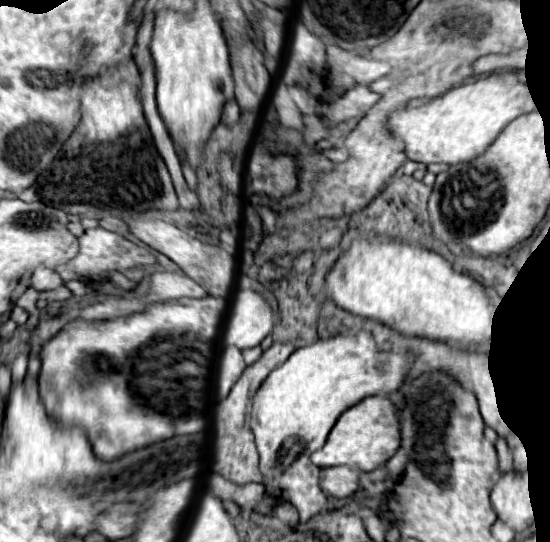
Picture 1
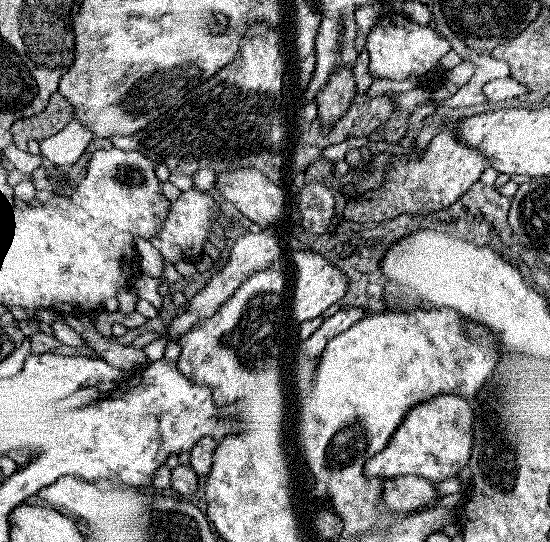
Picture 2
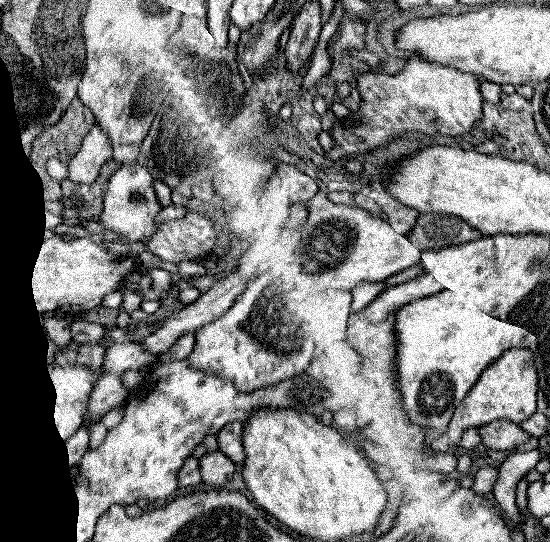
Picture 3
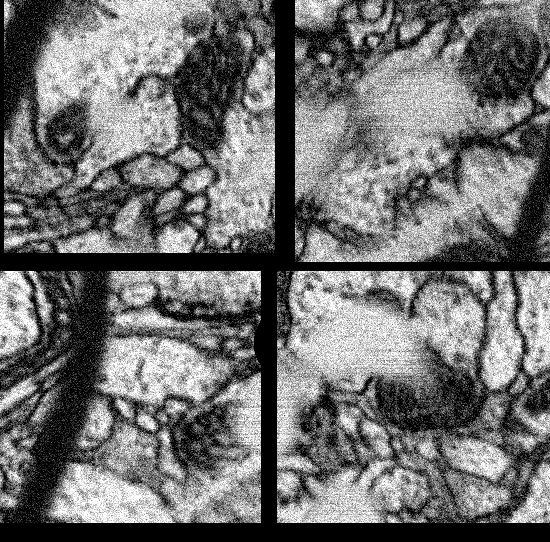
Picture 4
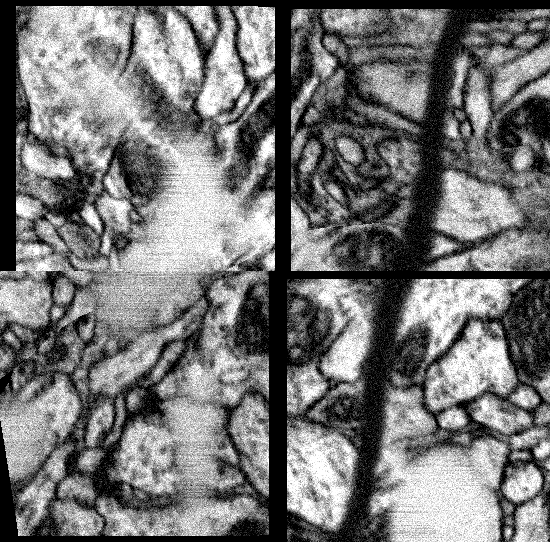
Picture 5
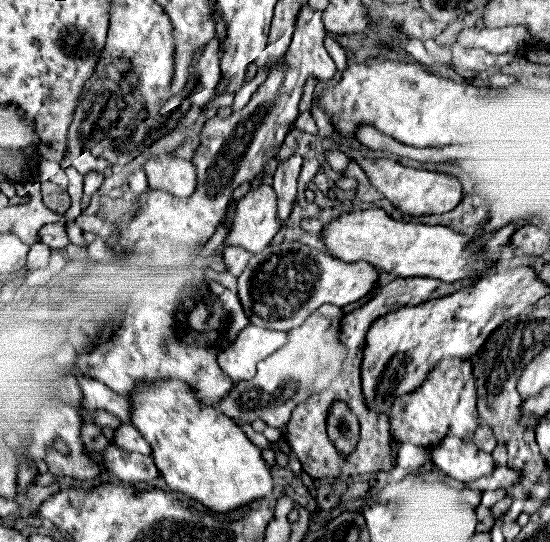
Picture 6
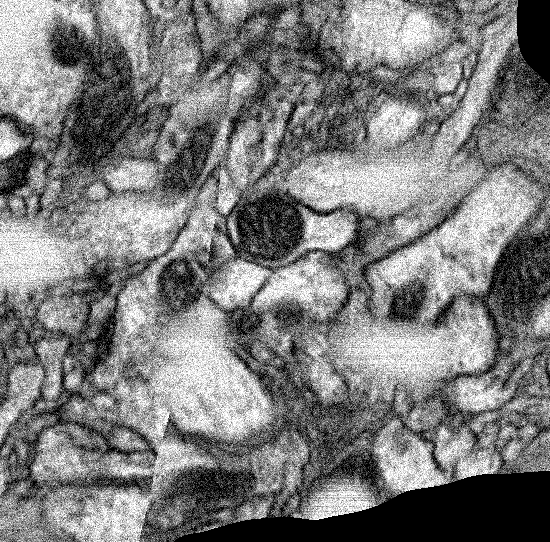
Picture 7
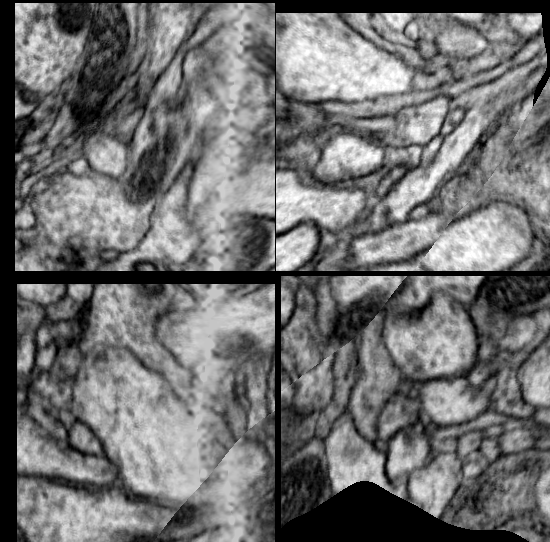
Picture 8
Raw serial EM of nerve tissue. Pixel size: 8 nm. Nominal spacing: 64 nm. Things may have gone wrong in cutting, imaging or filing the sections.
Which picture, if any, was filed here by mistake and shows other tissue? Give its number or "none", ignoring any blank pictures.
none

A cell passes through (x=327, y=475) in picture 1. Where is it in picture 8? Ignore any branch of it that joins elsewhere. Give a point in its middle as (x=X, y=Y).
(x=451, y=400)

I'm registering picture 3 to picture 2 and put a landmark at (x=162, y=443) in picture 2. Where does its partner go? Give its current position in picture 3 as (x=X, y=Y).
(x=191, y=442)

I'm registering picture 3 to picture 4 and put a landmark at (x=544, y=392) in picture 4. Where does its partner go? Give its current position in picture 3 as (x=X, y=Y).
(x=249, y=36)

